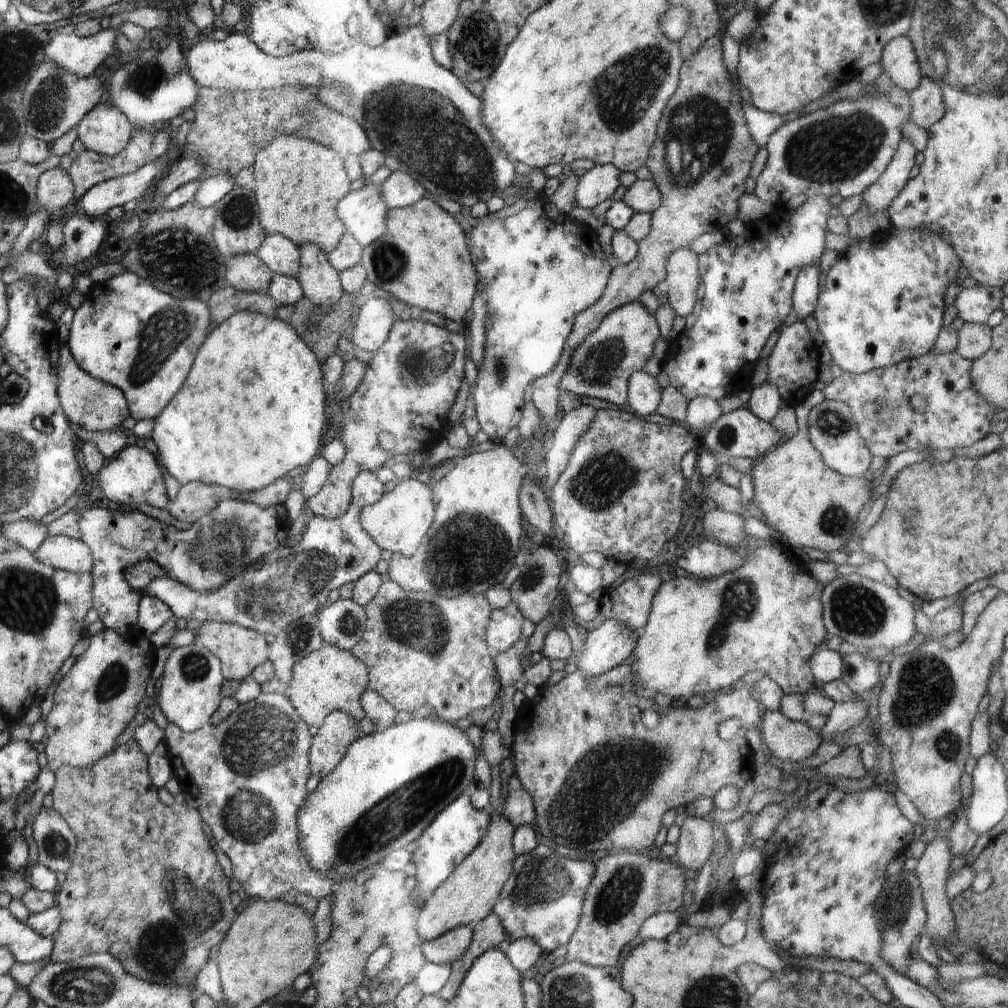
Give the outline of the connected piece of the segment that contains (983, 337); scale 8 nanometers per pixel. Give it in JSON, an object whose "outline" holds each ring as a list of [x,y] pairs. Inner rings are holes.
{"outline":[[[964,323],[957,332],[957,353],[971,361],[980,358],[992,344],[991,329],[987,324]]]}

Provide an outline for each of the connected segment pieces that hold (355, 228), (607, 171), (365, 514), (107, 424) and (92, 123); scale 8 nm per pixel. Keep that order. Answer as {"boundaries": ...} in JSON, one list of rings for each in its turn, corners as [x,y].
{"boundaries":[[[[369,180],[361,188],[350,191],[342,197],[340,204],[336,206],[337,217],[341,219],[345,230],[359,242],[362,248],[385,236],[388,209],[382,184],[372,183]]],[[[594,165],[578,180],[575,200],[582,208],[592,210],[611,198],[620,186],[620,171],[614,165]]],[[[416,476],[401,478],[394,490],[383,493],[378,502],[363,506],[360,516],[364,530],[382,550],[411,557],[417,551],[435,517],[432,489],[428,483],[422,483]]],[[[60,344],[59,350],[60,362],[57,368],[57,377],[60,381],[57,384],[57,395],[61,399],[61,407],[67,418],[87,431],[112,431],[114,426],[120,427],[120,424],[128,418],[128,406],[126,406],[127,398],[125,397],[125,393],[118,387],[112,386],[110,383],[102,382],[101,379],[94,378],[93,375],[88,374],[76,361],[66,344]]],[[[98,103],[76,127],[77,138],[86,149],[106,156],[116,156],[129,145],[132,124],[114,105]]]]}

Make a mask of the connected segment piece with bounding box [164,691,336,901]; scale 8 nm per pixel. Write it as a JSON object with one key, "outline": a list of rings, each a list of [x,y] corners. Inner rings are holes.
{"outline":[[[282,691],[276,693],[260,693],[254,700],[250,702],[239,704],[235,711],[227,716],[222,722],[213,725],[212,723],[204,725],[197,731],[186,733],[181,727],[174,723],[168,724],[168,728],[164,733],[164,742],[167,746],[168,759],[171,762],[173,776],[180,784],[181,792],[190,794],[196,798],[198,802],[198,810],[201,811],[202,820],[210,828],[212,839],[222,848],[222,852],[230,858],[232,863],[232,870],[234,870],[233,878],[242,884],[242,888],[247,892],[248,898],[264,899],[271,901],[282,898],[282,895],[294,891],[303,892],[307,895],[313,896],[316,900],[321,900],[333,892],[336,884],[331,879],[322,876],[308,860],[302,846],[300,845],[300,826],[298,826],[298,818],[302,806],[308,798],[308,790],[304,790],[306,780],[310,778],[310,768],[308,768],[308,750],[310,750],[310,732],[306,722],[296,711],[293,703],[283,694]]]}

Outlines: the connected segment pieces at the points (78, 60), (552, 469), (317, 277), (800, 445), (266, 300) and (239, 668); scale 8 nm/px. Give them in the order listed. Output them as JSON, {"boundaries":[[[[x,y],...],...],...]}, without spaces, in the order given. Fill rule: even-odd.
{"boundaries":[[[[111,27],[101,29],[91,37],[81,37],[76,33],[56,34],[44,48],[42,60],[53,60],[79,77],[93,75],[96,68],[118,49],[118,34],[117,29]]],[[[579,405],[572,411],[561,414],[550,436],[543,444],[546,475],[541,484],[549,498],[550,490],[557,482],[560,473],[568,466],[568,461],[578,439],[591,427],[597,410],[592,406]]],[[[314,243],[300,246],[301,268],[297,279],[304,296],[315,305],[330,308],[342,300],[341,278],[329,262],[328,254]]],[[[816,389],[812,390],[804,401],[794,405],[798,431],[786,443],[777,448],[773,447],[767,456],[764,455],[755,464],[752,471],[755,487],[753,499],[766,515],[766,524],[781,532],[793,549],[816,548],[828,553],[836,552],[836,550],[849,552],[850,549],[856,547],[857,539],[861,534],[858,514],[867,502],[871,504],[875,484],[870,483],[864,476],[844,477],[843,474],[832,470],[823,461],[819,450],[811,443],[807,420],[810,410],[824,398],[823,390]]],[[[228,284],[212,293],[206,302],[209,304],[210,320],[215,326],[240,311],[260,313],[274,318],[278,307],[268,291],[239,291]]],[[[204,621],[196,633],[197,642],[207,648],[218,660],[221,660],[221,671],[224,678],[231,681],[244,680],[253,673],[256,666],[268,660],[269,647],[265,634],[247,629],[234,623]]]]}

